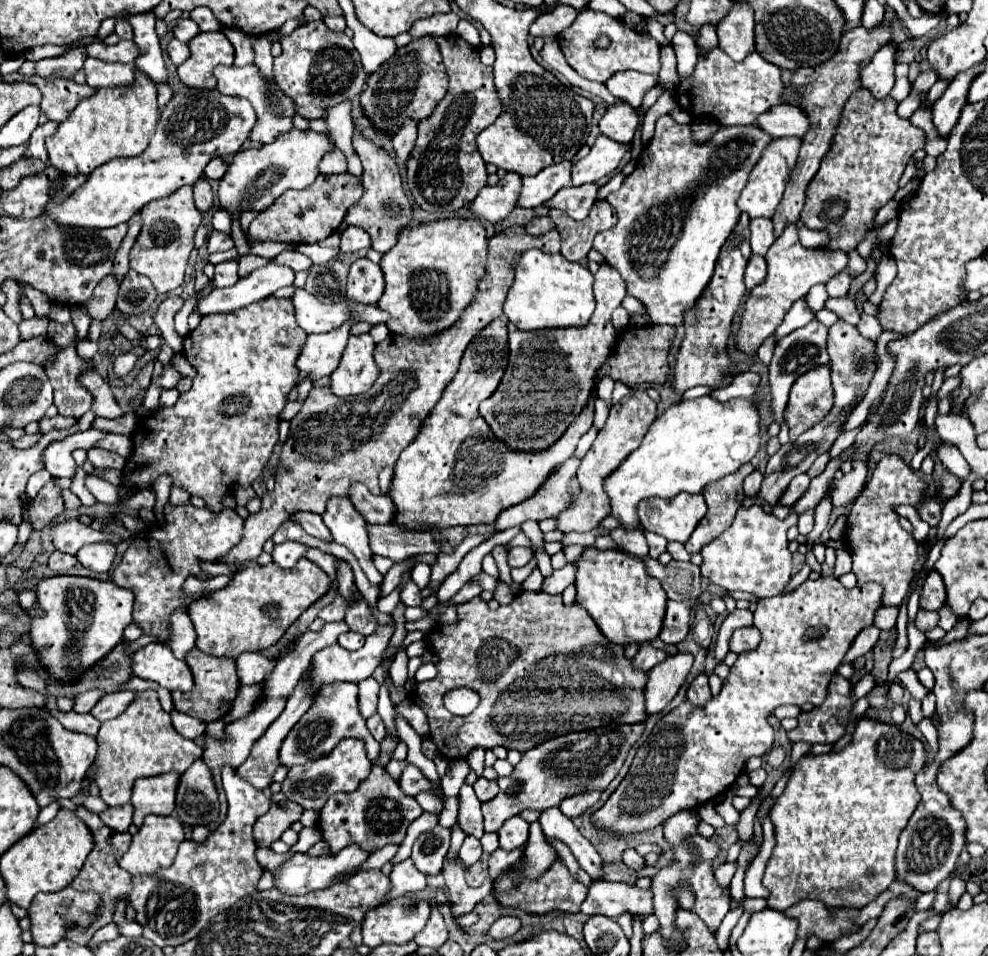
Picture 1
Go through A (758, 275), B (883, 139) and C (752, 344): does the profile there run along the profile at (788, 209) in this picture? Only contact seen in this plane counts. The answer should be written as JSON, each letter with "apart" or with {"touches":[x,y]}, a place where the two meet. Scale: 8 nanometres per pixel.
{"A":"apart","B":{"touches":[826,153]},"C":{"touches":[784,227]}}

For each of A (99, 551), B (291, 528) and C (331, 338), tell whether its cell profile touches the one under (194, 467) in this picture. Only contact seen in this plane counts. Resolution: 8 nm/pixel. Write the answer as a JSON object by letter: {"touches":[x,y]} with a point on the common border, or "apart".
{"A":"apart","B":"apart","C":{"touches":[298,356]}}

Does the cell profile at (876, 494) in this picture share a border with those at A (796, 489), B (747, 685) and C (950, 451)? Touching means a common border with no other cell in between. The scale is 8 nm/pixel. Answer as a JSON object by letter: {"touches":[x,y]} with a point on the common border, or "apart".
{"A":"apart","B":{"touches":[875,583]},"C":"apart"}

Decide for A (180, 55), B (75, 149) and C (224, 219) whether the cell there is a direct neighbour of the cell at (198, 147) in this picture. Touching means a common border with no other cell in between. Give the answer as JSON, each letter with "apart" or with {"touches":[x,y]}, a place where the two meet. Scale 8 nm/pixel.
{"A":"apart","B":{"touches":[129,156]},"C":"apart"}

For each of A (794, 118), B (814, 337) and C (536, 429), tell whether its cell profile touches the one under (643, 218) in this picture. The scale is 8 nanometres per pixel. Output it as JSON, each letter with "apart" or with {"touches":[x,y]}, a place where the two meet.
{"A":{"touches":[763,130]},"B":"apart","C":{"touches":[617,273]}}

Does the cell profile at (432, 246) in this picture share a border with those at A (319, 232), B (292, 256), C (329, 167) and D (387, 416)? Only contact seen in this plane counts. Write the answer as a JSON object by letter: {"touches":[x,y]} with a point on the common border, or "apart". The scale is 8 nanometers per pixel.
{"A":"apart","B":"apart","C":"apart","D":{"touches":[460,315]}}

